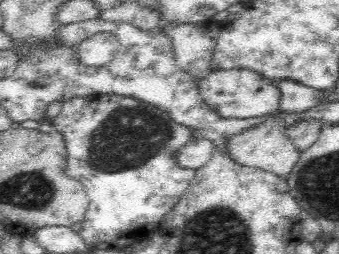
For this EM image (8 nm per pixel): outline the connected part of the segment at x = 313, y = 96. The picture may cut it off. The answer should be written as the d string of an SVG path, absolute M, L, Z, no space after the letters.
M289 79L275 81L280 93L281 111L306 112L323 100L322 90L302 86Z

